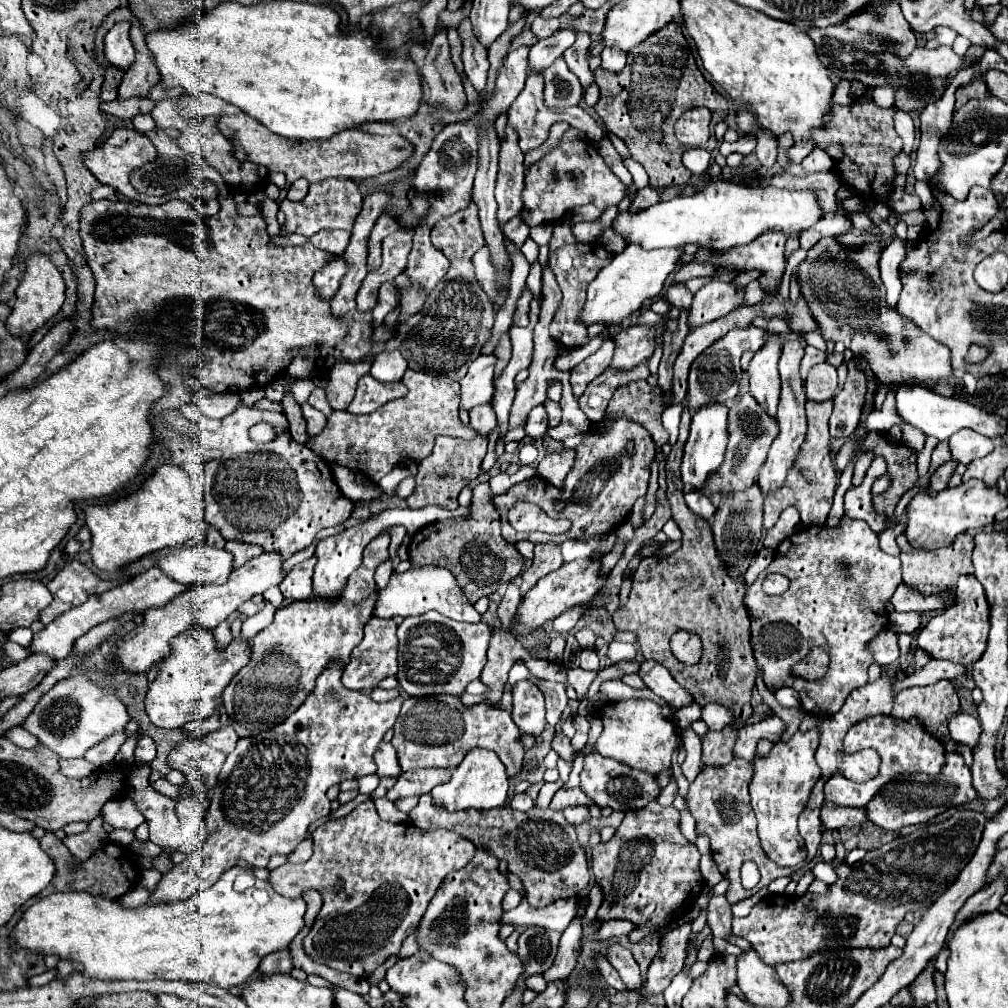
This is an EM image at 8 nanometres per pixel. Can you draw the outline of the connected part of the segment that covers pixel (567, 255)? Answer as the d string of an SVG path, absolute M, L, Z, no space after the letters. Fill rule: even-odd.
M589 243L589 245L563 245L561 249L549 253L549 265L557 277L557 283L563 291L563 299L561 305L555 313L555 319L551 323L551 337L561 343L563 347L581 347L585 345L585 337L587 337L587 329L583 325L579 325L579 313L583 309L585 303L585 291L589 281L613 259L613 255L609 251L605 251L603 245L599 243Z

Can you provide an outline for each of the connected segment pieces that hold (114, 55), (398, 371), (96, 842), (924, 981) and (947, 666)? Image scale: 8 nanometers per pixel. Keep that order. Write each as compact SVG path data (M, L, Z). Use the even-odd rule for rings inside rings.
M129 21L115 23L105 35L105 57L121 71L127 71L135 61L135 47L129 41Z
M391 351L391 353L381 353L375 359L371 367L371 375L379 381L401 381L405 369L407 369L407 361L401 357L401 353Z
M97 817L93 821L89 821L89 829L85 833L77 833L77 835L67 835L63 839L63 843L67 845L67 849L71 851L71 855L81 863L87 857L91 857L101 845L103 841L107 841L107 833L103 829L103 819Z
M927 967L913 983L911 983L911 991L915 997L917 1007L935 1001L935 985L933 985L933 971L935 967Z
M933 659L929 665L925 665L921 671L909 675L905 681L897 681L895 685L895 691L903 691L907 687L913 687L913 685L929 685L929 683L935 683L935 681L941 681L941 679L957 679L957 677L965 677L967 675L967 667L961 665L961 663L953 663L953 661L947 661L947 659Z

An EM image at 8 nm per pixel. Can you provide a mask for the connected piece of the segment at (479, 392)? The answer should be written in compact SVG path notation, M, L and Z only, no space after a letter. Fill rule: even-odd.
M479 355L471 365L461 383L461 407L473 409L475 405L489 403L493 395L493 377L495 377L495 357Z

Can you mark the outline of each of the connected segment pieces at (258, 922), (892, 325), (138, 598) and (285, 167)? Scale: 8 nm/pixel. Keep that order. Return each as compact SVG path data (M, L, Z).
M233 867L225 871L213 887L199 891L185 901L147 901L135 909L123 907L117 899L99 897L87 891L53 893L39 899L23 913L11 937L19 949L71 961L85 977L99 981L201 981L213 987L229 989L247 983L265 955L285 949L293 941L305 925L303 915L307 907L303 899L281 897L267 881L255 881L251 889L242 892L234 887L237 875L239 867Z
M835 237L819 239L805 261L799 263L801 295L811 305L825 341L843 343L855 357L867 361L873 373L885 383L925 383L927 379L953 381L949 349L923 333L907 317L899 317L885 301L885 285L879 275L881 249L889 239L845 247Z
M151 567L147 573L139 575L137 579L133 579L129 583L123 583L121 587L115 587L115 589L103 593L103 595L91 595L83 605L79 605L75 609L69 609L67 613L59 615L51 625L47 625L41 633L35 633L33 641L31 641L31 645L27 649L31 653L45 653L51 659L65 659L71 653L75 639L85 635L95 625L99 625L99 623L103 623L107 619L119 617L123 613L141 613L143 615L147 609L159 609L159 607L167 605L173 597L183 593L187 589L187 585L175 583L173 579L169 579L167 575L163 575L159 571L161 569Z
M245 113L221 117L219 123L227 123L227 139L233 143L233 153L239 161L263 165L267 171L281 171L289 183L301 177L309 183L319 183L327 177L373 177L399 167L413 153L413 145L401 135L381 137L365 133L361 129L349 129L335 133L335 137L329 137L327 141L287 141Z

